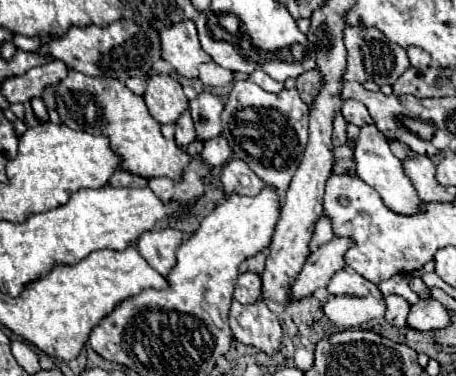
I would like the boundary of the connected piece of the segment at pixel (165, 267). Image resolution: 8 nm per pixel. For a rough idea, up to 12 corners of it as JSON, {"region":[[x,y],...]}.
{"region":[[177,228],[141,234],[137,250],[167,276],[185,234]]}

